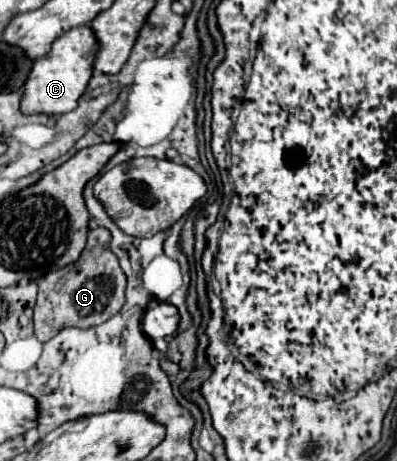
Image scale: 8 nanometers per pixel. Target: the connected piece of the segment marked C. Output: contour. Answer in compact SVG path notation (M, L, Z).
M75 27L57 37L51 45L51 51L35 59L31 73L23 85L21 97L21 113L23 115L61 115L73 111L77 107L79 97L83 95L91 71L93 71L93 51L97 51L97 43L93 43L93 35L89 35L89 27Z

